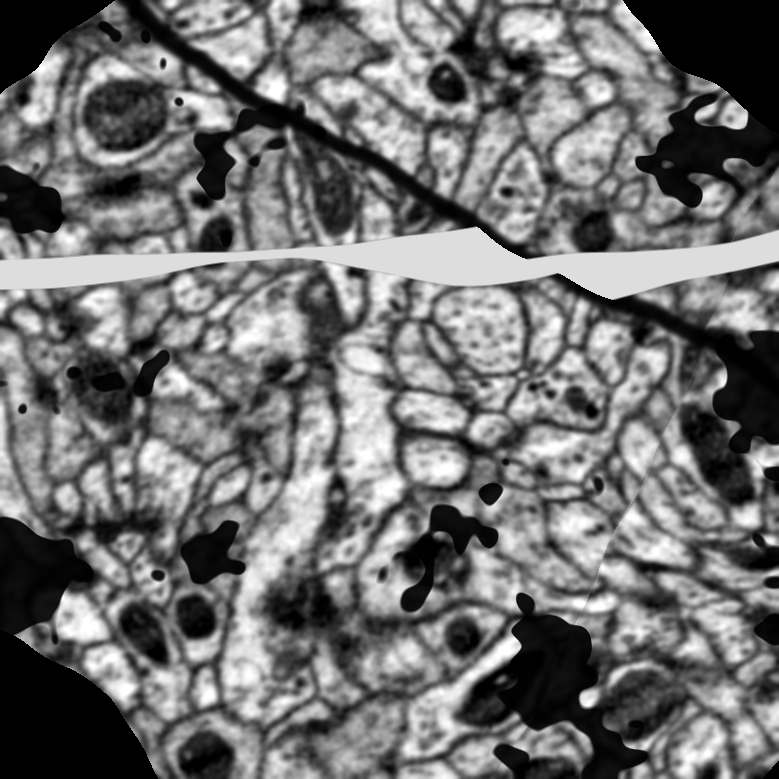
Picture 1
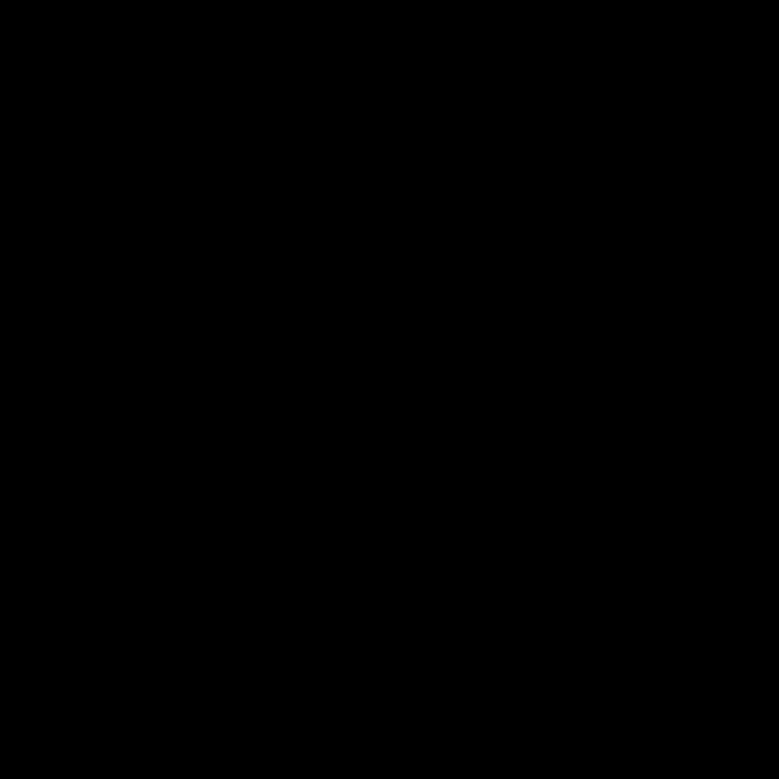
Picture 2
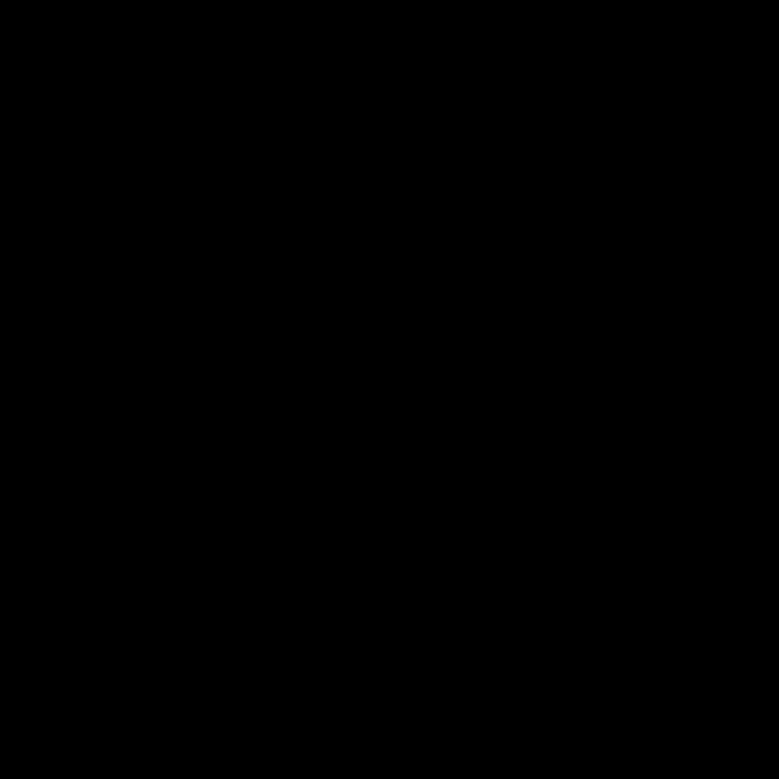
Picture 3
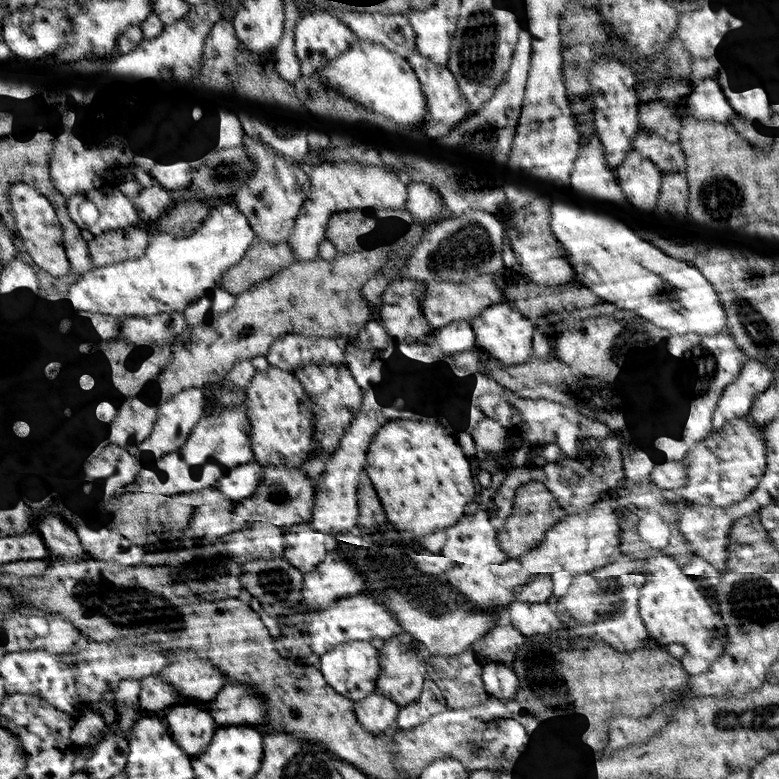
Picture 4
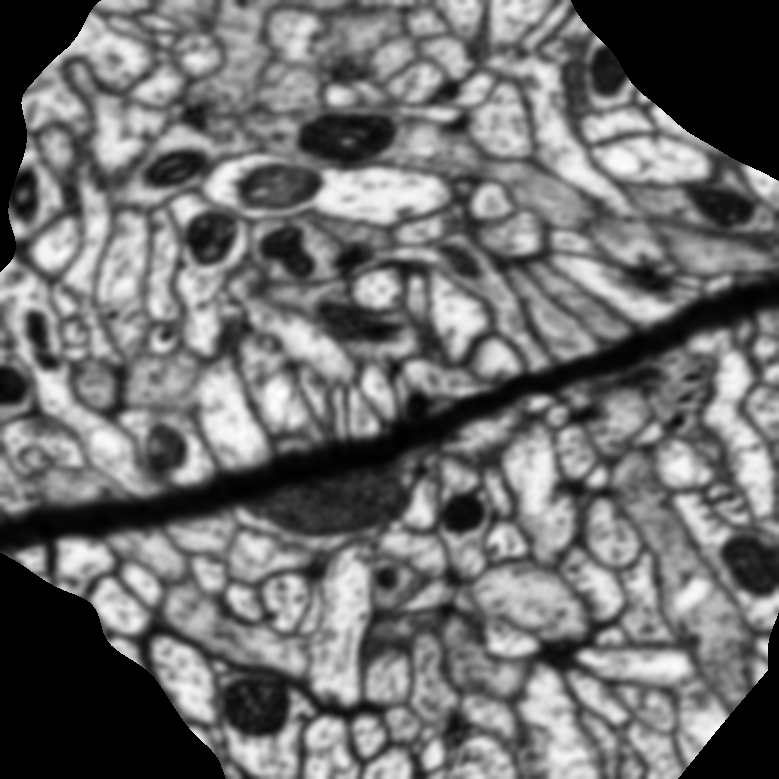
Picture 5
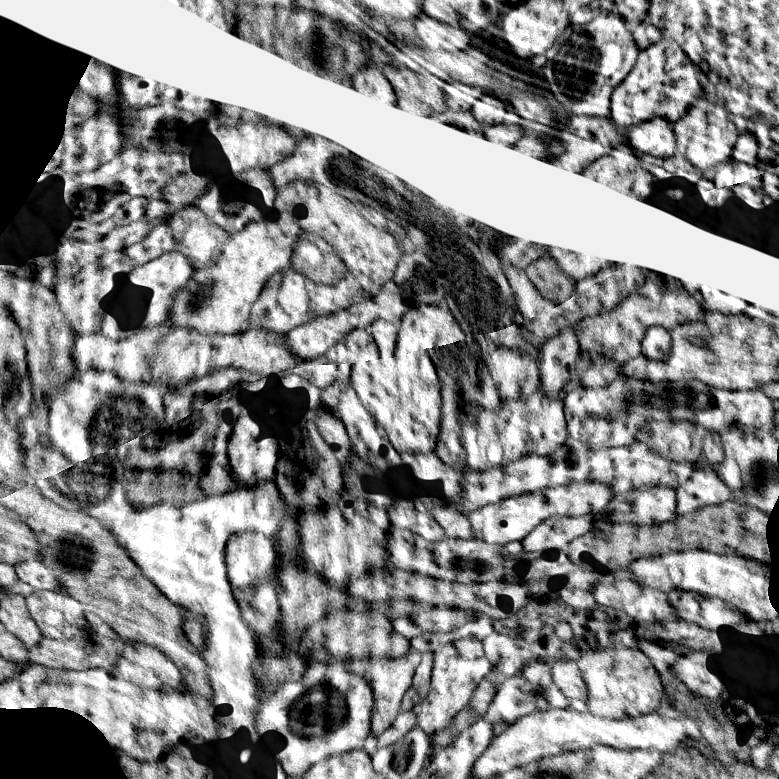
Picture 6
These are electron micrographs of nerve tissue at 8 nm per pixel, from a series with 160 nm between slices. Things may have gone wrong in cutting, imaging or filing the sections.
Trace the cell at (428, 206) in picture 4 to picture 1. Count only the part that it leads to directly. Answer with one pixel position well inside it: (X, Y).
(263, 485)

